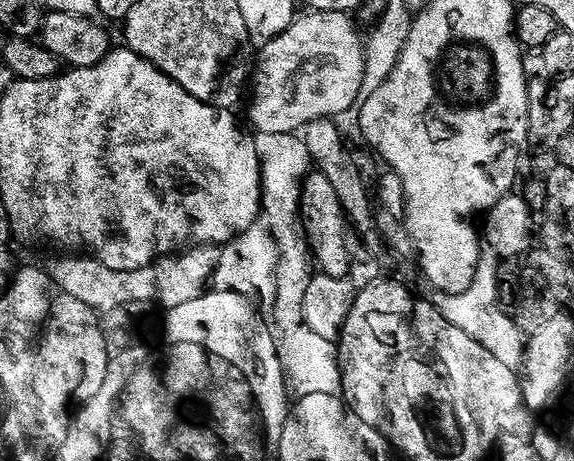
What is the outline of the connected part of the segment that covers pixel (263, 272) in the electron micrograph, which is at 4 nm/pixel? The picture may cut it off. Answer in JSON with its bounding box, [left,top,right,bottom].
[212,132,344,397]

